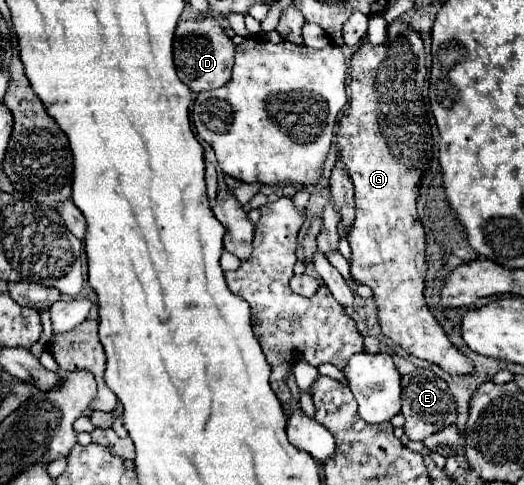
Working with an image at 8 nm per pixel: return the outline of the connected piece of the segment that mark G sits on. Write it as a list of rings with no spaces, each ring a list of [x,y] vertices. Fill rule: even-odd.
[[[395,20],[387,28],[387,42],[381,46],[363,44],[351,58],[349,66],[349,106],[339,122],[335,136],[339,154],[355,186],[355,222],[349,226],[347,240],[351,246],[351,274],[359,284],[367,284],[379,306],[379,324],[387,338],[409,354],[429,360],[451,374],[469,374],[473,370],[467,360],[447,338],[439,322],[433,318],[423,300],[423,280],[427,272],[423,226],[417,220],[417,184],[431,160],[431,128],[425,100],[425,52],[423,38],[403,20]]]

